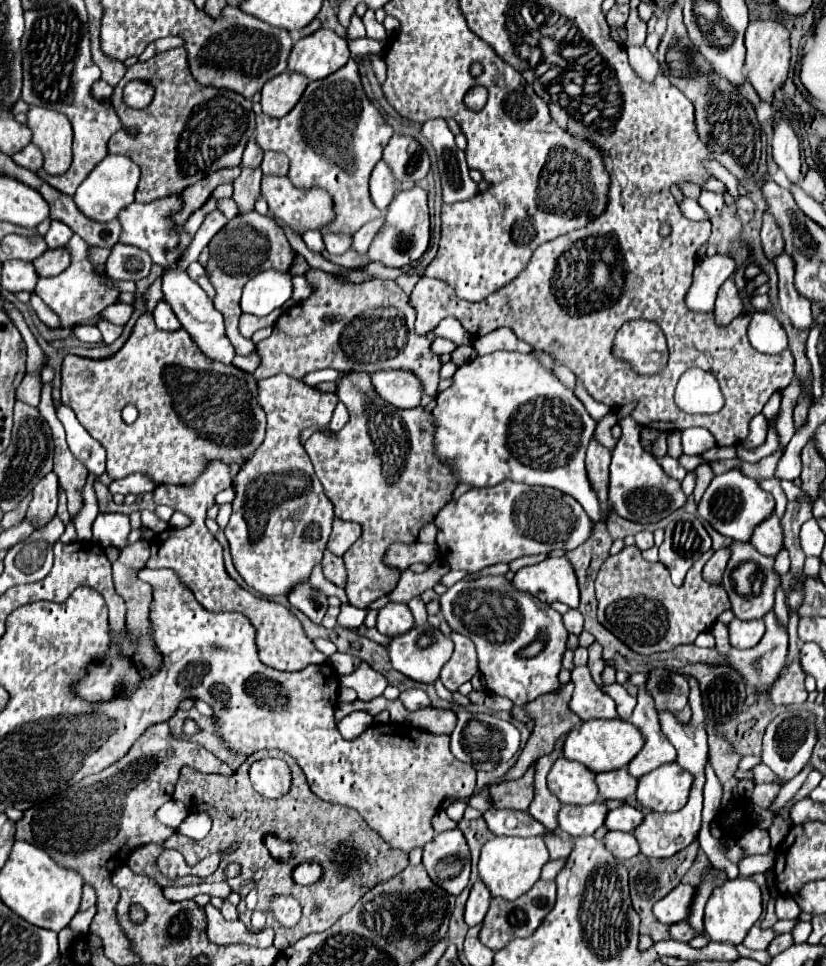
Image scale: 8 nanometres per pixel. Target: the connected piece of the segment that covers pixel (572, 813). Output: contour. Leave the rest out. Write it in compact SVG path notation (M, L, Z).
M601 803L591 805L563 805L557 821L559 831L569 837L589 837L595 829L599 829L605 821L607 809Z

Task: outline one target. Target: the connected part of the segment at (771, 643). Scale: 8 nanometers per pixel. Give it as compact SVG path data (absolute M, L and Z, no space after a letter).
M773 611L767 613L767 615L763 617L763 621L765 621L765 625L767 625L767 631L765 631L763 639L759 641L757 647L751 647L751 649L745 649L745 651L731 647L731 643L729 643L729 639L727 639L727 627L725 627L721 621L717 621L717 623L711 627L711 633L713 633L713 637L715 637L715 649L719 649L719 653L723 653L723 657L727 657L729 663L731 663L735 669L739 669L739 673L743 673L743 677L747 679L747 683L749 683L753 689L759 689L759 691L761 691L761 689L767 689L767 691L769 691L769 687L775 683L775 677L779 677L779 673L783 671L783 667L785 667L785 663L787 663L787 631L777 623L777 617L775 617Z

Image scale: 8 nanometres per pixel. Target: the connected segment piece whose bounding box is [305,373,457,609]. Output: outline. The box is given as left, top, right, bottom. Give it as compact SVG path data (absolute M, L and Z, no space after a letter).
M343 373L341 379L339 379L339 383L337 383L337 397L339 397L339 401L345 403L345 407L347 407L349 413L351 413L349 423L347 423L339 433L335 433L333 437L327 437L325 433L313 433L313 435L305 441L305 449L307 449L307 453L309 453L311 461L313 461L313 467L315 467L315 473L317 473L317 477L319 477L319 481L321 481L323 487L325 487L327 497L329 497L331 503L335 505L335 515L337 515L339 519L343 519L343 521L361 523L361 527L363 527L363 535L349 547L349 551L343 555L343 559L345 559L347 577L349 577L349 579L347 579L347 587L345 587L347 599L351 601L351 605L355 605L355 607L359 607L359 609L367 609L367 607L369 607L373 601L377 601L379 597L389 595L389 593L397 587L397 583L399 583L401 571L399 571L399 569L391 569L391 567L385 563L385 553L387 553L387 549L389 549L393 543L415 543L415 541L417 541L417 535L419 535L419 531L421 531L421 527L423 527L425 523L429 523L429 521L439 513L439 509L451 499L451 493L453 493L453 489L457 487L457 481L455 481L453 473L451 473L445 465L441 465L441 463L435 459L435 455L433 455L433 417L431 417L431 413L425 413L423 407L395 409L393 405L385 403L385 401L375 393L375 389L373 389L373 385L371 385L371 377L369 377L367 373Z

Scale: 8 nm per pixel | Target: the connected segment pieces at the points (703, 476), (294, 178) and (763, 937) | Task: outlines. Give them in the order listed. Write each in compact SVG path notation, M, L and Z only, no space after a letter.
M701 463L693 473L695 473L695 493L693 493L693 497L695 497L695 503L699 503L705 489L709 487L709 483L713 479L713 471L707 463Z
M351 59L345 67L331 73L329 77L321 81L311 81L299 99L299 103L281 119L271 119L267 115L257 117L257 129L255 129L255 141L259 147L267 151L279 151L289 157L289 179L299 189L325 189L333 199L333 213L335 219L327 225L323 225L319 231L325 233L345 233L353 235L359 231L365 223L379 219L381 211L373 205L369 197L369 175L377 161L381 159L381 153L391 139L393 129L385 123L381 113L369 103L369 99L363 93L361 79L359 79L359 65L355 59Z
M754 925L742 944L752 950L765 950L767 945L773 941L773 937L775 937L775 933L771 929L762 929L759 925Z

